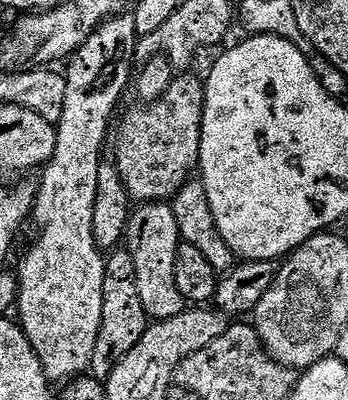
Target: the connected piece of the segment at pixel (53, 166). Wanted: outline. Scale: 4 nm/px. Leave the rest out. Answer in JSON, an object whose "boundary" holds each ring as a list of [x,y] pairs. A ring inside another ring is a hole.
{"boundary":[[[120,16],[103,23],[66,63],[68,66],[67,70],[65,69],[65,108],[61,112],[61,120],[57,123],[55,155],[42,167],[43,179],[37,182],[33,207],[33,222],[43,231],[40,232],[39,239],[32,244],[31,251],[24,256],[19,270],[17,269],[17,321],[27,339],[33,344],[47,378],[53,382],[73,380],[88,373],[97,348],[97,336],[103,323],[103,293],[107,264],[104,251],[100,250],[93,236],[93,214],[97,204],[97,184],[104,169],[103,145],[107,142],[107,129],[111,126],[111,117],[114,116],[123,93],[129,90],[129,83],[133,78],[131,65],[134,62],[137,62],[135,23],[130,17]]]}

